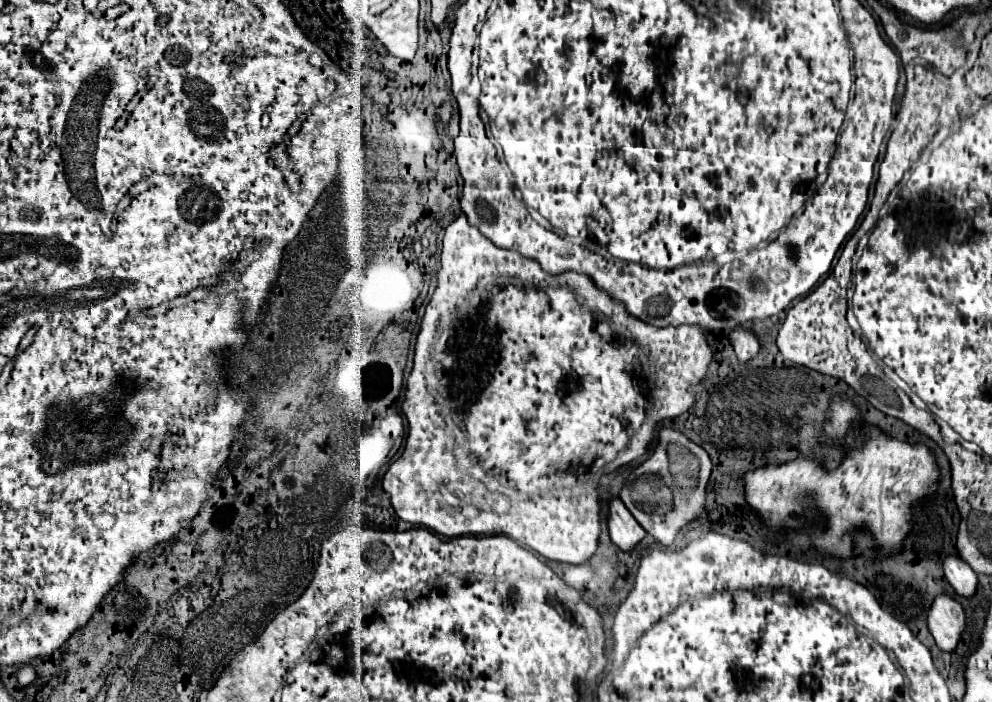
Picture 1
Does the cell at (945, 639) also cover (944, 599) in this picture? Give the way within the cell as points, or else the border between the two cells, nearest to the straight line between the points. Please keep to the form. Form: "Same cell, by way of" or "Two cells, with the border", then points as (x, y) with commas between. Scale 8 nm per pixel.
Same cell, by way of (943, 639)

